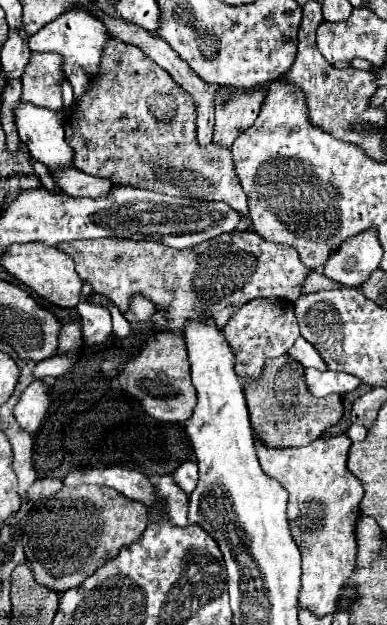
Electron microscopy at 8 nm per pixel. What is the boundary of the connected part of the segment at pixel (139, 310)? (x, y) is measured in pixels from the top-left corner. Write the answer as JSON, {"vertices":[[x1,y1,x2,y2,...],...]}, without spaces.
{"vertices":[[142,295,132,299,132,303,126,313,123,316,130,321,130,323,139,323,150,321,154,313,154,307,152,303,148,303,148,299,144,299]]}

